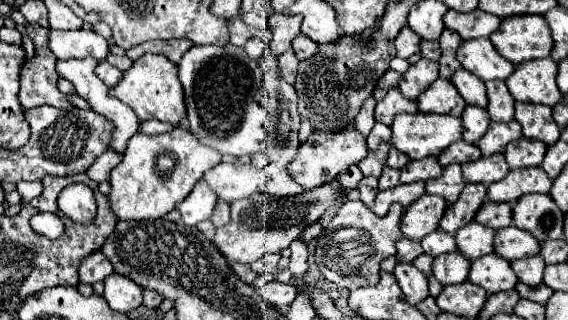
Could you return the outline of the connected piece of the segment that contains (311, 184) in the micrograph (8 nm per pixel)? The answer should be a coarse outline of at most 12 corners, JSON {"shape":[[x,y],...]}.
{"shape":[[312,131],[288,165],[304,189],[332,183],[364,159],[366,137]]}

